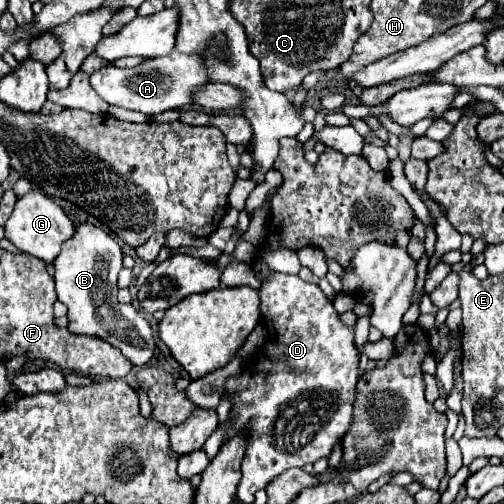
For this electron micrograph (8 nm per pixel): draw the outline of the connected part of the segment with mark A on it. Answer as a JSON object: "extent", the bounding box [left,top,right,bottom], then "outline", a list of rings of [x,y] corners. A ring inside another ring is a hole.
{"extent":[90,50,208,116],"outline":[[[178,50],[162,58],[150,58],[136,68],[116,68],[104,66],[90,76],[90,84],[108,104],[122,106],[126,110],[136,110],[148,116],[162,114],[166,110],[182,110],[192,104],[192,94],[208,84],[206,60],[202,56],[188,56]]]}

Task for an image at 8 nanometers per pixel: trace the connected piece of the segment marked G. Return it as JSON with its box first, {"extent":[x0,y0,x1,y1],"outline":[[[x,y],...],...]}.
{"extent":[4,190,74,264],"outline":[[[30,190],[22,198],[18,198],[16,208],[14,208],[12,216],[8,218],[4,230],[6,230],[6,238],[16,248],[20,248],[26,254],[32,254],[32,256],[44,260],[46,264],[52,264],[56,260],[56,256],[60,254],[60,246],[64,244],[64,240],[74,236],[74,222],[44,192]]]}

